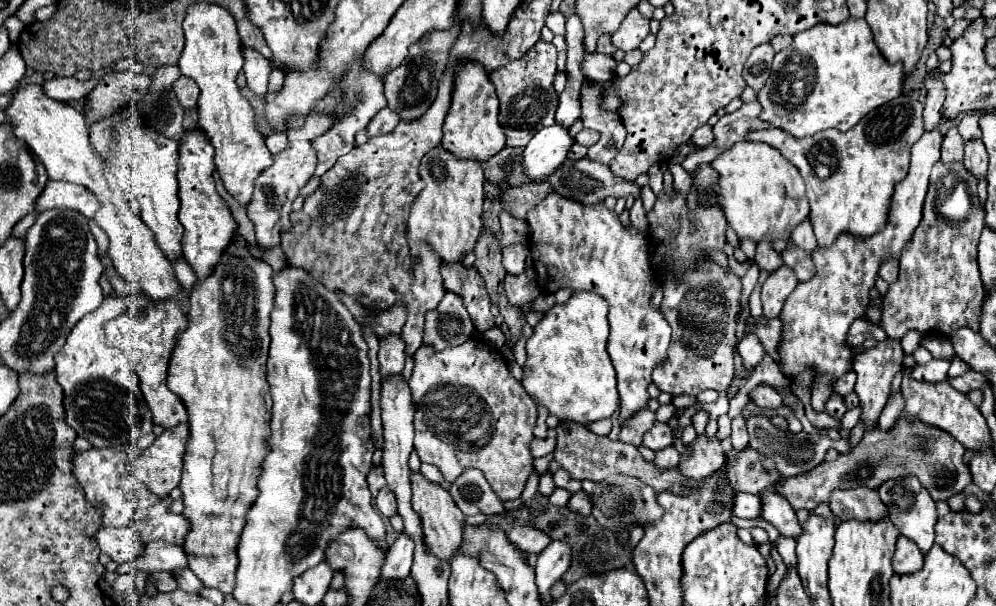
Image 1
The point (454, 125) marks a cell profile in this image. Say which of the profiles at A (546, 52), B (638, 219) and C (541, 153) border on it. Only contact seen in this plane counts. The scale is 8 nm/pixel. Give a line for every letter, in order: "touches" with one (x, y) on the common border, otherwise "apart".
A: touches (498, 108)
B: apart
C: apart

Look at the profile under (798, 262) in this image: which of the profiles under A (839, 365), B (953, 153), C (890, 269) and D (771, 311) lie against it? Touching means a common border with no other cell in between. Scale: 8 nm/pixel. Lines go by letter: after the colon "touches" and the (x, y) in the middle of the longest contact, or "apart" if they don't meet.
A: touches (814, 267)
B: apart
C: apart
D: touches (792, 271)

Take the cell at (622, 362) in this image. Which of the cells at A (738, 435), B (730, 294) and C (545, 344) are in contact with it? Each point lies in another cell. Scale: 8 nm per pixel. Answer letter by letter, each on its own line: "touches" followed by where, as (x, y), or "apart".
A: apart
B: touches (668, 344)
C: touches (607, 338)

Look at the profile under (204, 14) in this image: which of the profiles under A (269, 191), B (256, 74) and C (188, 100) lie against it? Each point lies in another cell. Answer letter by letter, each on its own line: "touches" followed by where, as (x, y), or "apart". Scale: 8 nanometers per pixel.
A: touches (258, 176)
B: touches (242, 59)
C: touches (196, 85)

